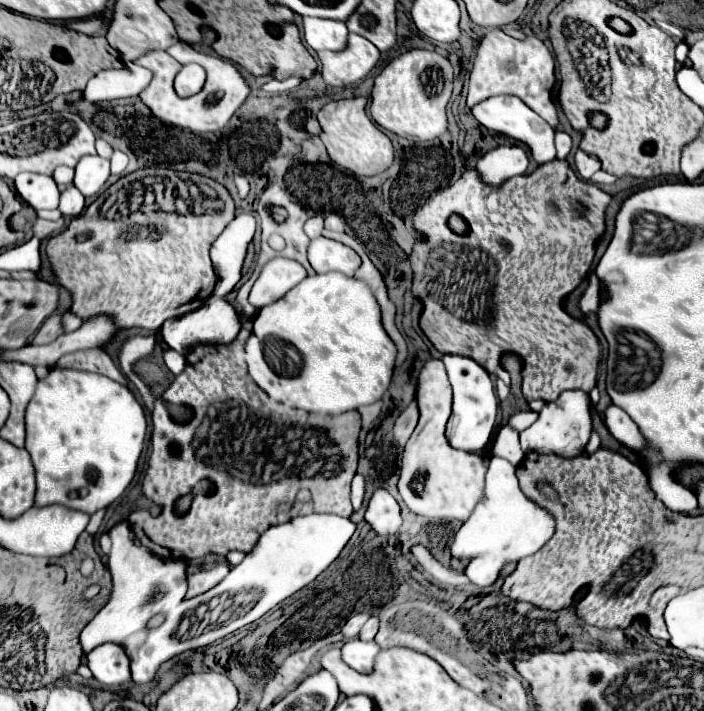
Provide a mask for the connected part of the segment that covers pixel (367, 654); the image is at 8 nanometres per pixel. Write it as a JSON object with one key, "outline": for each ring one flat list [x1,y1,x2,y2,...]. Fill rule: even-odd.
{"outline":[[349,639,341,647,341,659,359,673,369,673,373,667,373,657,379,653,379,645,373,641]]}

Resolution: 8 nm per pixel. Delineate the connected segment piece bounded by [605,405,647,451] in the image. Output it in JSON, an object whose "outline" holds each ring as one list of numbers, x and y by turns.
{"outline":[[617,405,607,407,605,425,607,425,609,433,619,443,623,443,625,447,629,447,633,451,645,451,647,449,647,439,641,435,635,421,621,407,617,407]]}

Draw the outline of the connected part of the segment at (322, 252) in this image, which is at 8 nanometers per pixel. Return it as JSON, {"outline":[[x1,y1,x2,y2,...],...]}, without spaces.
{"outline":[[327,237,313,239,307,251,307,257,315,273,339,271,343,275,353,275,355,269,361,265,359,255,351,247]]}

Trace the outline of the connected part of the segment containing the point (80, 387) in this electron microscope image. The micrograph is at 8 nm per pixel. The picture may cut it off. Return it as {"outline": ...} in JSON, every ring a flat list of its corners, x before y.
{"outline":[[51,369,27,405,25,431,25,449,35,463,35,507,59,503,91,515,121,497,131,483,147,421,125,385,97,373]]}

